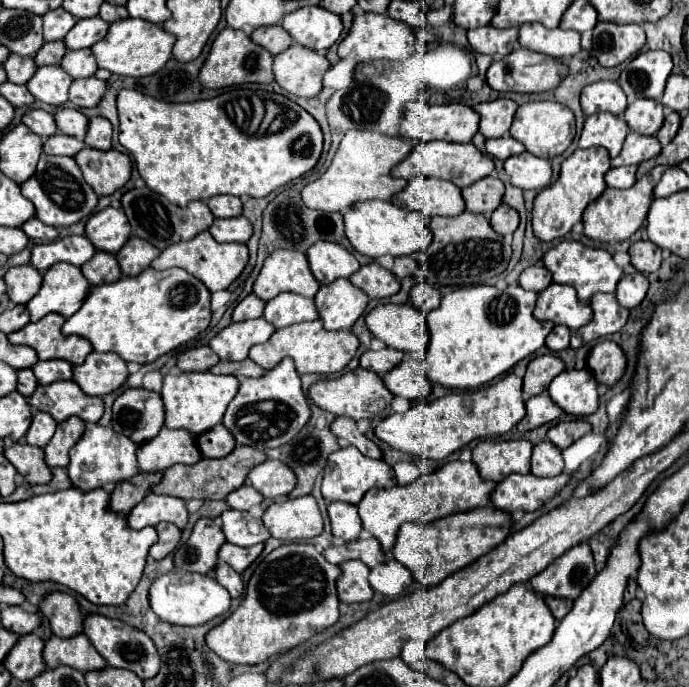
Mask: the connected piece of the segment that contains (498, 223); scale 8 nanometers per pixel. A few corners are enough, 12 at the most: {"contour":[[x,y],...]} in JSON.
{"contour":[[499,205],[491,215],[491,227],[499,235],[513,233],[519,213]]}

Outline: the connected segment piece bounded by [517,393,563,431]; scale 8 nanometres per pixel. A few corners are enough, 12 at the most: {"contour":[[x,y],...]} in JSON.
{"contour":[[547,393],[529,397],[519,431],[559,419],[563,409]]}

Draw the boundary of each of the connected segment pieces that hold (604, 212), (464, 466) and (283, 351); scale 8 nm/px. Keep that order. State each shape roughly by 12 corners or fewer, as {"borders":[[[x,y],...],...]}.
{"borders":[[[669,167],[629,189],[605,189],[583,215],[593,241],[629,239],[647,219]],[[449,461],[409,485],[371,489],[363,529],[391,551],[403,523],[491,503],[495,481]],[[319,319],[277,329],[249,359],[273,369],[283,357],[303,373],[337,373],[359,339]]]}

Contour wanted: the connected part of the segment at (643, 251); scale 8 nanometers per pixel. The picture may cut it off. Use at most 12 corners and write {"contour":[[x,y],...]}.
{"contour":[[651,241],[629,247],[631,265],[653,273],[661,265],[661,249]]}

